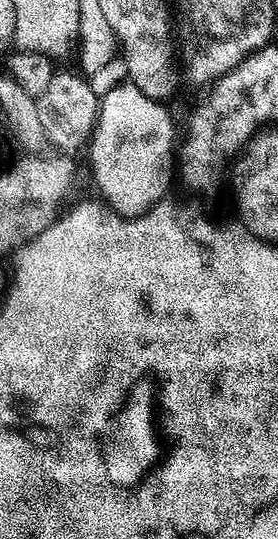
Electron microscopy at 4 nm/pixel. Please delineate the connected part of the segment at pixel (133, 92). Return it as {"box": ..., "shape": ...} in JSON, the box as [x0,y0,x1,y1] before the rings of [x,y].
{"box":[88,83,176,217],"shape":[[[131,83],[114,85],[100,97],[98,124],[88,142],[90,149],[90,169],[98,184],[101,200],[122,217],[139,217],[163,200],[170,189],[170,180],[176,177],[176,141],[174,145],[174,121],[167,106],[160,101],[148,99],[140,87]]]}

